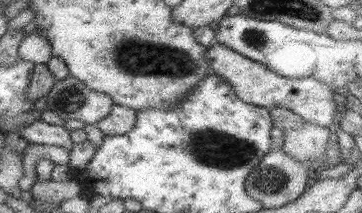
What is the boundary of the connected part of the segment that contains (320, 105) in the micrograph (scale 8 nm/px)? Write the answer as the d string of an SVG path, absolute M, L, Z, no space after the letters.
M214 43L210 44L204 51L203 59L206 61L209 70L214 75L221 76L242 102L247 102L254 106L261 106L266 110L279 107L303 118L305 122L333 128L334 108L332 95L333 86L317 81L314 77L284 78L274 74L268 67L259 62L246 58L227 46Z

